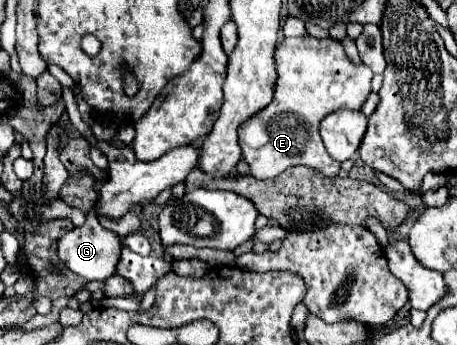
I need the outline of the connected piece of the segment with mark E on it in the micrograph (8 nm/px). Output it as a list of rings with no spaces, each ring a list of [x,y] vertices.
[[[304,35],[284,39],[274,59],[278,71],[274,99],[268,107],[244,121],[238,131],[242,155],[250,165],[250,173],[256,179],[274,179],[288,167],[306,165],[328,177],[338,175],[340,163],[328,155],[318,135],[318,125],[336,109],[360,109],[372,91],[370,81],[374,73],[366,65],[356,67],[350,63],[340,41],[330,37],[314,39]]]

